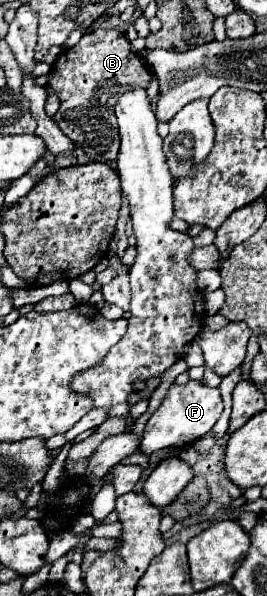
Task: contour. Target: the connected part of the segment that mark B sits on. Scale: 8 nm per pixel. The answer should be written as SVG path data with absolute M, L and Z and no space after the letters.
M113 27L85 33L75 47L63 49L47 77L47 87L53 89L61 101L61 107L53 117L55 123L75 145L83 147L91 161L113 161L119 155L119 129L115 121L119 95L129 87L147 89L151 81L159 81L145 59L131 51L125 33Z

